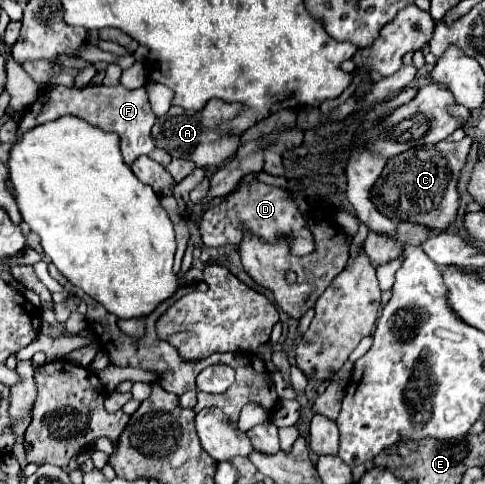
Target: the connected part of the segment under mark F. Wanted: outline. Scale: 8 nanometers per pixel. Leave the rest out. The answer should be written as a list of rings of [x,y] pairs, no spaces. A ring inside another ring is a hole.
[[[55,86],[49,94],[41,94],[39,100],[23,112],[23,118],[19,122],[17,136],[21,136],[25,130],[45,124],[49,120],[55,120],[57,116],[73,114],[79,118],[85,118],[93,126],[99,126],[107,132],[117,132],[121,138],[121,152],[125,158],[125,164],[129,166],[135,158],[141,154],[151,154],[155,150],[155,140],[151,136],[151,128],[155,124],[155,114],[149,106],[145,88],[127,90],[125,86],[89,86],[89,88],[67,88],[67,86]]]

